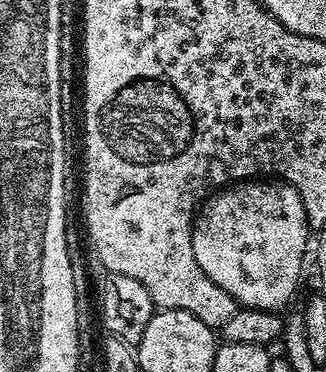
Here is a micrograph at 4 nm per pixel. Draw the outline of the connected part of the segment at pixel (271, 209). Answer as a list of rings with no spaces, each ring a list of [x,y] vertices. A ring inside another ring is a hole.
[[[248,179],[232,183],[210,194],[198,212],[196,212],[195,224],[191,226],[193,255],[197,255],[197,263],[201,267],[201,271],[205,271],[205,275],[209,275],[209,279],[213,279],[213,283],[217,283],[217,287],[221,287],[221,291],[229,291],[229,295],[233,295],[233,299],[239,302],[242,308],[274,311],[283,311],[283,308],[290,303],[291,296],[299,289],[299,276],[303,273],[303,256],[306,253],[308,256],[309,253],[309,245],[307,249],[307,233],[309,234],[309,226],[305,215],[305,207],[301,203],[301,195],[297,195],[297,191],[282,179]]]

